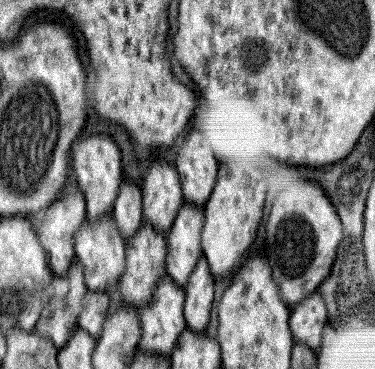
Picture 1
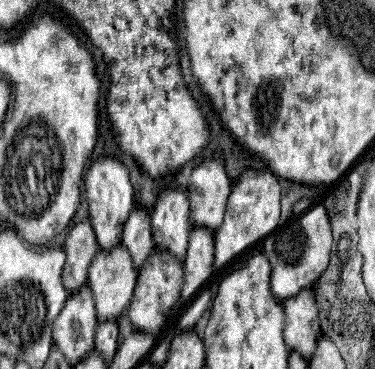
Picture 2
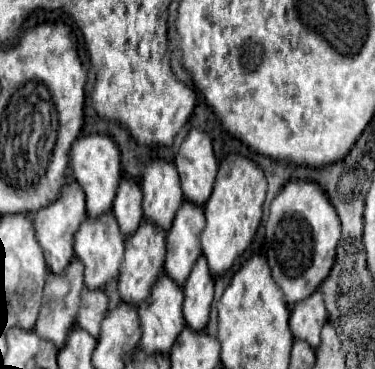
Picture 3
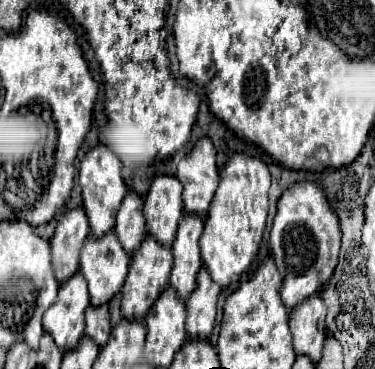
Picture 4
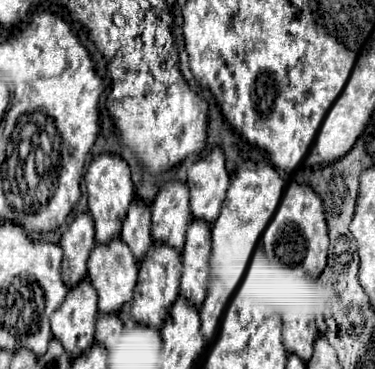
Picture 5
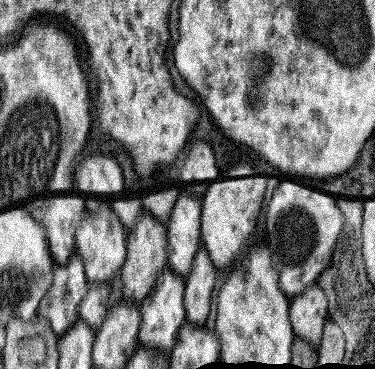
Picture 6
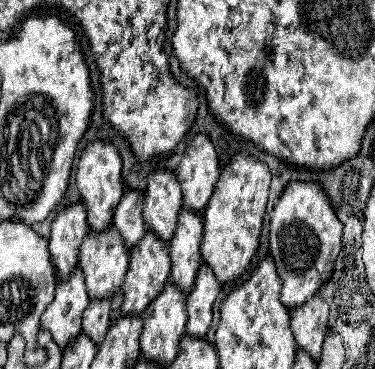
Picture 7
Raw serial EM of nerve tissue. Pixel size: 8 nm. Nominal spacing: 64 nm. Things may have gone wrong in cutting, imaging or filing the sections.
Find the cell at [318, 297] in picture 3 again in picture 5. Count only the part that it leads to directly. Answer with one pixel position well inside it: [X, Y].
[299, 332]

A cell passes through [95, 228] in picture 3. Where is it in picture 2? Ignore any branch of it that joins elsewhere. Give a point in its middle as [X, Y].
[112, 278]

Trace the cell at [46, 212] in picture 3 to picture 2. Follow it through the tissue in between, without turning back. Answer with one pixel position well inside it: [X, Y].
[81, 245]

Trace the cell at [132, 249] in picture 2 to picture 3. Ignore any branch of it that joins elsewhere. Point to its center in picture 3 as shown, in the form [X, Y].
[127, 207]

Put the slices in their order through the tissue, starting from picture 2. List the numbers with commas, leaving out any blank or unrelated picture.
2, 5, 4, 7, 6, 1, 3

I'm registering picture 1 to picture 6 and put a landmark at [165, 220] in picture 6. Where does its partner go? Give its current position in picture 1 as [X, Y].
[166, 235]

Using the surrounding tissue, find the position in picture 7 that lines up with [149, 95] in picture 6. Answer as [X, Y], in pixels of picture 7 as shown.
[148, 83]

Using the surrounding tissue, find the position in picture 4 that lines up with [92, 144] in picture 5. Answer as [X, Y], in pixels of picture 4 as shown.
[86, 141]

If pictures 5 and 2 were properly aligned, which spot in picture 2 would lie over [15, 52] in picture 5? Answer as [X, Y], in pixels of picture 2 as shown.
[15, 53]

